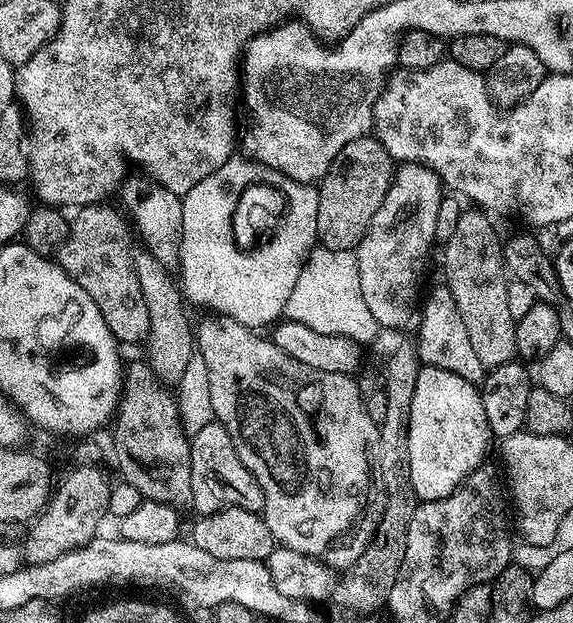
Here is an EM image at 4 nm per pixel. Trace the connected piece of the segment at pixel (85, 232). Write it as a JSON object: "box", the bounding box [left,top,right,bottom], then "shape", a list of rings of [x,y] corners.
{"box":[56,205,150,344],"shape":[[[106,205],[84,206],[75,213],[78,215],[73,215],[70,235],[65,245],[58,250],[56,258],[62,271],[76,280],[76,284],[80,284],[88,296],[92,296],[114,339],[120,344],[142,344],[150,337],[150,321],[148,308],[144,304],[144,292],[140,292],[140,280],[136,280],[135,251],[130,250],[132,232],[123,215],[118,215]]]}

